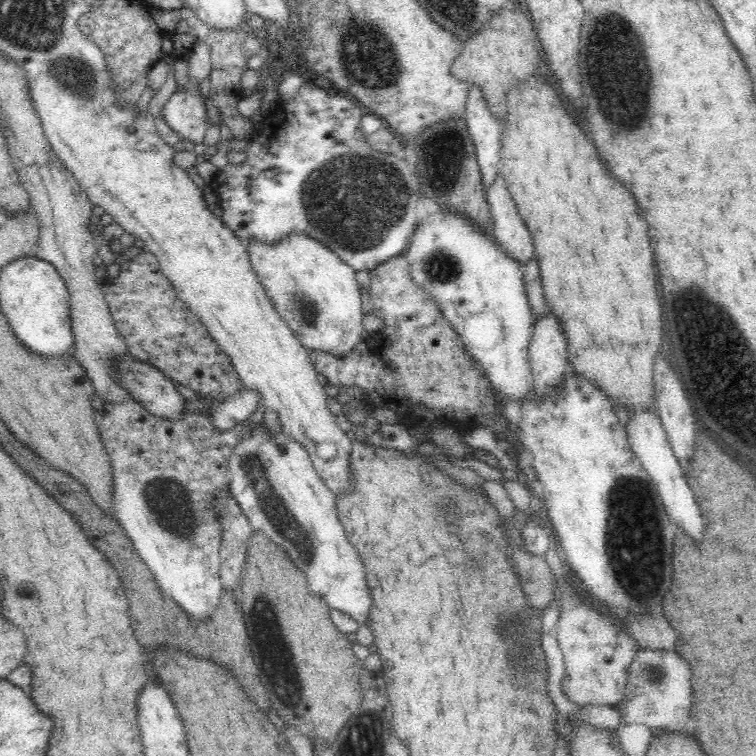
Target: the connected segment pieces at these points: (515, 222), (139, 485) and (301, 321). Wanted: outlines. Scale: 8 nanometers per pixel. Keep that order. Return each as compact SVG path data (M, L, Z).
M500 173L487 188L487 201L490 205L492 237L506 253L524 266L534 258L534 245L530 231L524 225L516 203L510 195L507 182Z
M133 399L124 400L124 402L118 404L105 402L104 406L102 406L102 410L94 411L94 417L103 442L103 447L108 453L111 462L113 482L111 496L117 521L125 530L125 533L131 538L134 548L155 576L156 582L158 582L162 591L170 595L170 598L175 604L186 612L186 614L190 615L190 618L196 619L196 621L207 619L217 609L222 589L220 576L221 560L219 555L219 548L221 547L221 526L218 522L217 514L213 511L214 504L212 504L212 498L214 498L213 494L217 493L218 489L228 487L229 477L227 474L229 470L229 458L237 442L244 438L244 432L246 432L245 423L237 424L234 429L228 430L227 432L218 432L212 427L212 423L205 415L186 413L179 419L164 419L153 415L146 407Z
M290 233L273 245L262 243L258 239L250 239L246 245L253 271L263 284L274 310L303 347L340 356L366 341L362 327L362 316L365 314L361 307L360 286L355 277L355 270L336 256L334 251L302 233Z

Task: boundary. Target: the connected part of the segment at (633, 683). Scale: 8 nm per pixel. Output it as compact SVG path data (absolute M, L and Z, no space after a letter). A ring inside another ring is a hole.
M640 647L628 667L624 698L618 707L621 724L640 723L649 727L653 733L656 731L677 733L684 729L691 729L689 719L692 705L693 694L692 690L690 690L690 668L688 668L688 662L682 660L673 650L652 650Z

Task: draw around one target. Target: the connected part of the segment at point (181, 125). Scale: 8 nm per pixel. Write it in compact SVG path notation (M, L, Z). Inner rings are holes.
M188 79L185 88L176 89L165 102L162 116L172 130L182 135L182 142L202 143L211 124L206 114L206 99L200 93L200 83Z

